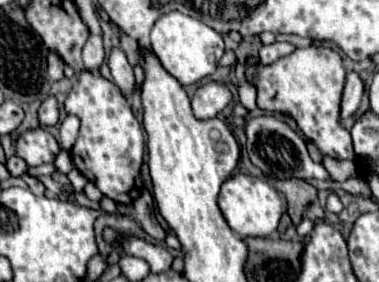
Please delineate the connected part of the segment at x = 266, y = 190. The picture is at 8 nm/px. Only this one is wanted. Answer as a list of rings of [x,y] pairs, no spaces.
[[[238,173],[222,183],[220,195],[218,195],[218,205],[220,205],[220,211],[224,213],[228,225],[236,233],[240,233],[242,237],[268,237],[268,235],[272,235],[276,231],[278,221],[284,211],[276,189],[266,179],[252,177],[246,173]]]

